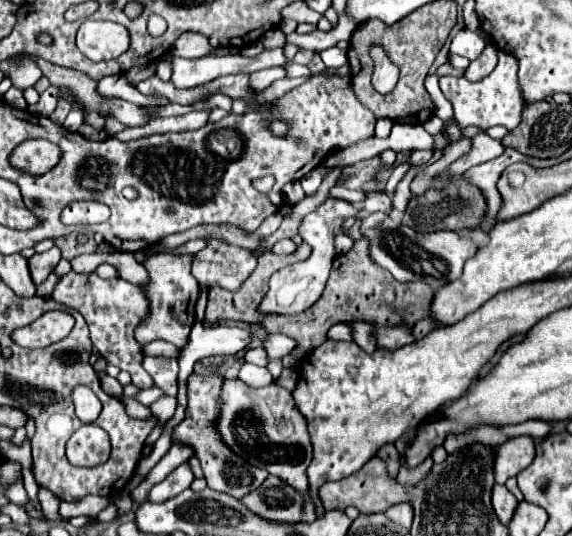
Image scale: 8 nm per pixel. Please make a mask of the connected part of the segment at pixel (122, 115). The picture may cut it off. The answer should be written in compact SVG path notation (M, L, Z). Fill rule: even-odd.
M35 58L35 62L37 62L39 68L43 70L43 74L49 78L49 82L51 82L53 86L57 86L59 92L61 92L61 94L59 94L57 108L55 108L55 112L51 114L51 120L57 120L59 124L63 124L63 120L65 120L65 116L69 114L69 110L81 108L85 122L91 124L91 126L97 128L97 130L103 130L103 128L105 128L107 118L117 118L119 122L123 122L123 124L127 124L127 126L143 126L143 124L145 124L143 108L139 108L139 106L135 106L135 104L131 104L131 102L119 100L119 98L107 98L107 96L101 98L101 94L97 92L97 82L95 82L95 80L89 80L85 74L81 74L81 72L77 72L77 70L69 70L69 68L61 68L61 66L49 64L49 62L41 60L41 58ZM65 92L69 92L69 94L75 98L75 102L69 102L69 100L65 98Z

